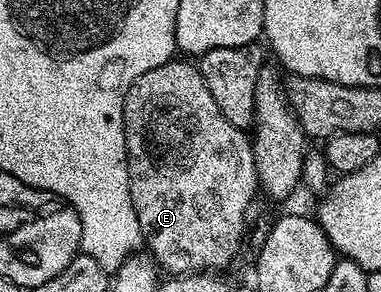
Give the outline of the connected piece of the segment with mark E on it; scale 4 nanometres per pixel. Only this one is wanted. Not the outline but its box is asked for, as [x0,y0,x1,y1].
[124,58,258,274]

